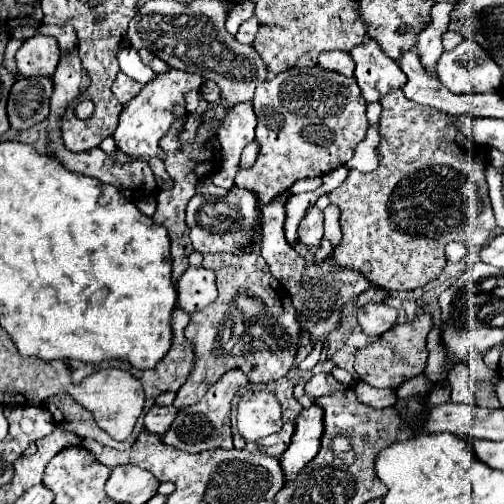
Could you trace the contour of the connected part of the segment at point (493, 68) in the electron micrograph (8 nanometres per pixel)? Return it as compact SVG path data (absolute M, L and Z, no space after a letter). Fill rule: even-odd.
M464 39L452 51L444 51L436 63L436 71L444 87L460 95L462 93L496 93L500 91L500 83L502 83L500 65L472 39Z

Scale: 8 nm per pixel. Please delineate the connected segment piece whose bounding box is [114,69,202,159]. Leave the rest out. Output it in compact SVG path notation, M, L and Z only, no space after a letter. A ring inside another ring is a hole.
M168 71L158 75L154 81L142 87L142 91L132 99L132 107L124 107L120 115L120 123L114 131L114 141L120 151L138 159L138 157L158 157L164 159L164 151L160 147L160 139L168 133L172 121L176 117L184 117L184 93L188 89L198 89L202 85L202 77L186 71Z

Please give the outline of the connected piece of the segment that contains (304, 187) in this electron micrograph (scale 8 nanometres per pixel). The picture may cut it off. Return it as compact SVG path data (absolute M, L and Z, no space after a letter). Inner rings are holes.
M314 177L314 179L300 179L292 185L292 193L302 193L302 191L314 191L316 187L320 187L320 177Z

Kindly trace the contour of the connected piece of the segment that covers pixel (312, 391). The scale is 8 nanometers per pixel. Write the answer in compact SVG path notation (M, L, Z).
M318 373L318 375L314 375L314 377L308 381L308 385L306 385L306 393L308 393L312 399L324 397L324 395L332 395L332 393L344 391L344 389L348 389L348 385L338 383L338 381L336 381L332 375L328 375L328 373Z

